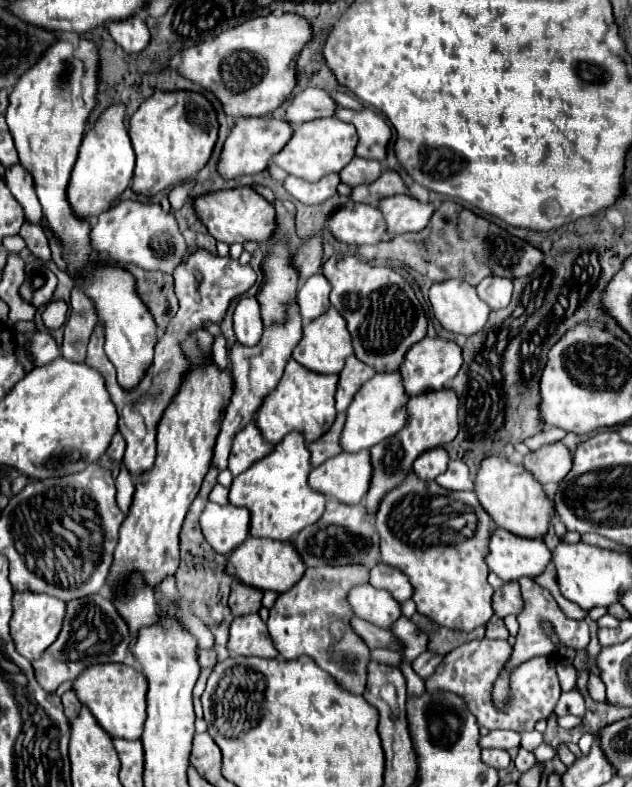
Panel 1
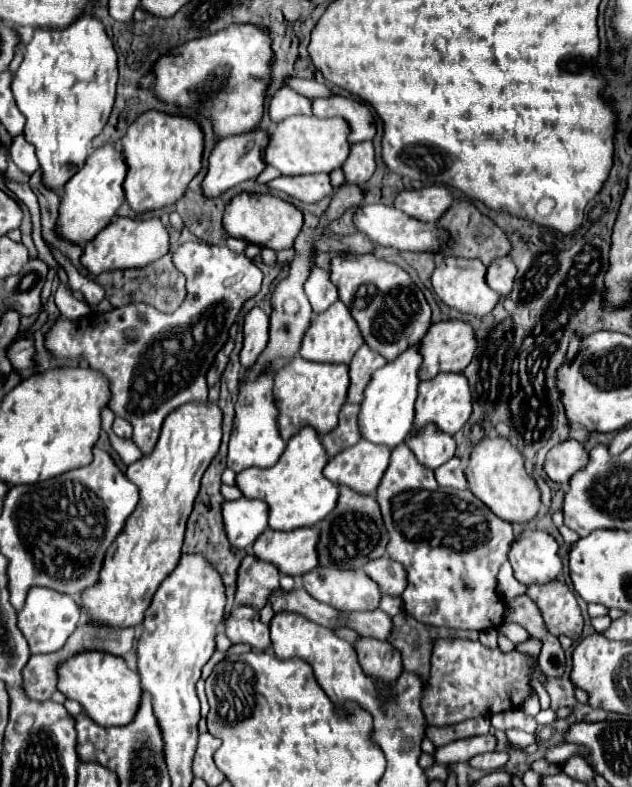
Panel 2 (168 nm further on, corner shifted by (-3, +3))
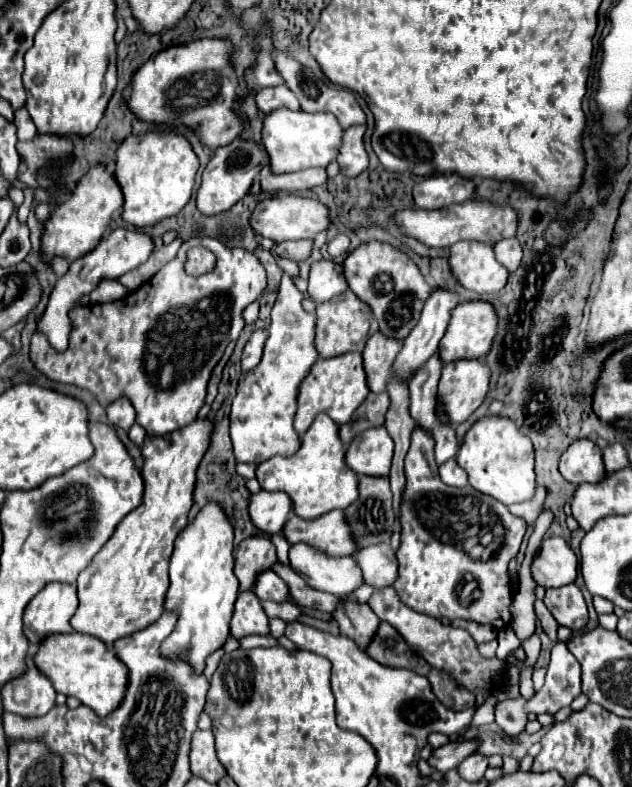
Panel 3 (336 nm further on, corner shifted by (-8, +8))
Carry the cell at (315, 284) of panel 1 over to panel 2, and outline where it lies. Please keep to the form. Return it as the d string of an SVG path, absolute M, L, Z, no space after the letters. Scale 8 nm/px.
M313 265L305 281L305 295L313 307L313 313L325 311L329 305L333 305L339 299L337 287L329 281L329 271L317 265Z

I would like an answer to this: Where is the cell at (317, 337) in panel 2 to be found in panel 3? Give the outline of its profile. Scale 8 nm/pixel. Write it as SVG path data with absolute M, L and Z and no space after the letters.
M350 290L316 306L316 350L322 358L340 356L346 352L362 352L370 334L376 332L376 320L370 306L360 302Z

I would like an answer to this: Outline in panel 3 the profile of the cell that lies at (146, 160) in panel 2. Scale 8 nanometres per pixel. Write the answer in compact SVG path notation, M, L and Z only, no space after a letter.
M148 130L144 134L130 134L118 146L116 154L118 158L114 174L116 180L120 180L124 194L124 222L130 222L134 226L152 226L162 218L178 214L188 204L200 162L190 142L182 134L176 134L174 130Z

